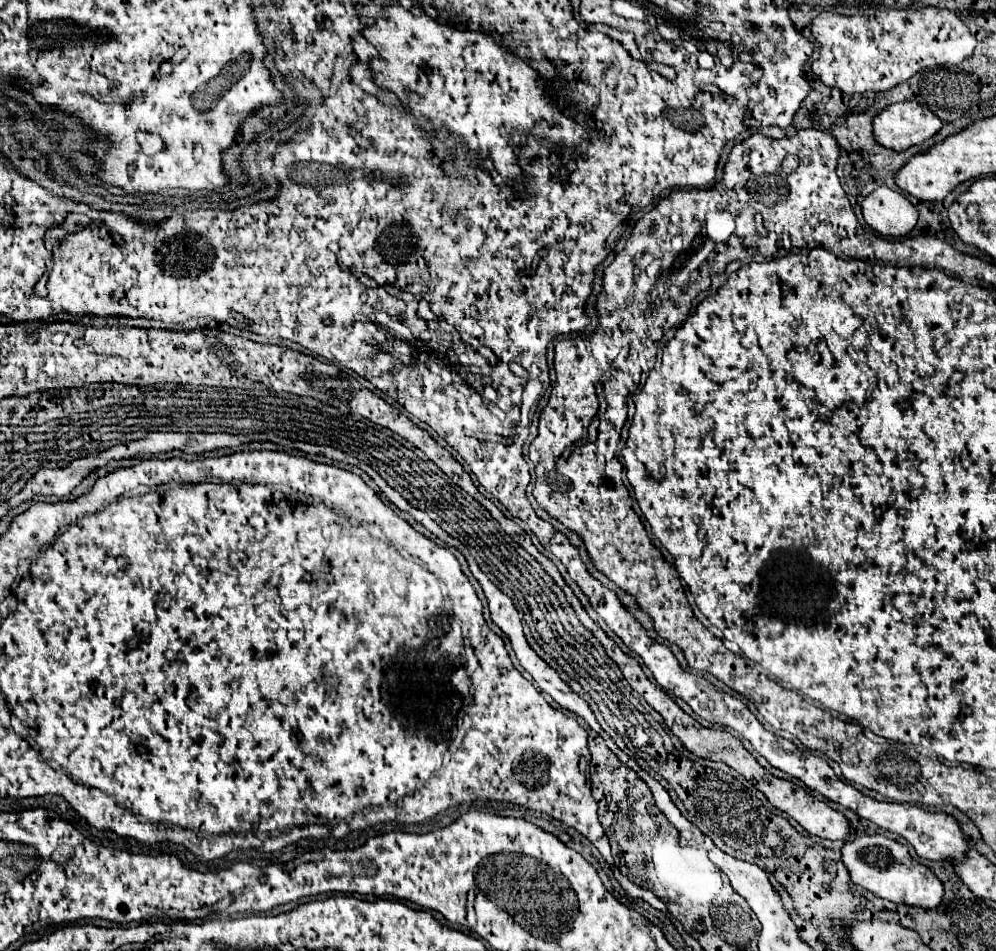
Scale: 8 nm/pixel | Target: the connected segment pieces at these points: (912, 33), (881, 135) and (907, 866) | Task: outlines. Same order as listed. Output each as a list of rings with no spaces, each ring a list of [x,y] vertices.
[[[921,7],[917,11],[889,9],[877,11],[871,17],[858,13],[845,17],[845,15],[827,11],[813,19],[811,33],[821,49],[819,59],[813,61],[811,65],[813,73],[827,87],[835,87],[847,95],[865,93],[865,91],[887,91],[911,79],[915,73],[931,65],[945,65],[945,63],[957,65],[963,59],[971,57],[977,45],[975,37],[969,33],[969,29],[963,25],[963,21],[955,13],[947,9],[935,9],[935,7]]]
[[[903,101],[885,107],[873,119],[873,137],[879,145],[905,151],[941,129],[941,119],[917,101]]]
[[[861,835],[853,841],[847,841],[841,847],[841,861],[847,867],[849,877],[855,885],[891,903],[919,905],[927,909],[935,909],[941,903],[943,883],[929,871],[929,867],[911,859],[905,845],[891,841],[883,835]]]

